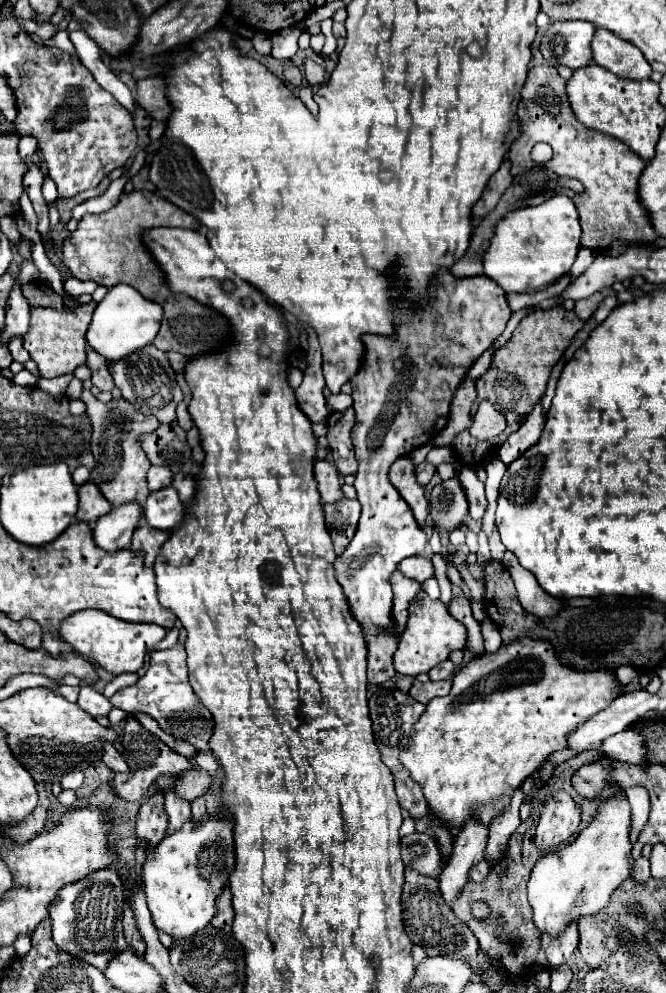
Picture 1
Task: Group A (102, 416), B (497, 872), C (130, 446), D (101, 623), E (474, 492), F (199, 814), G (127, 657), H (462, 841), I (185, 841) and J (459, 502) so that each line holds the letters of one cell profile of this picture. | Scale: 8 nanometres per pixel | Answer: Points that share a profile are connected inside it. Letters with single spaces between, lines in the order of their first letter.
A C
B
D G
E
F
H
I
J

